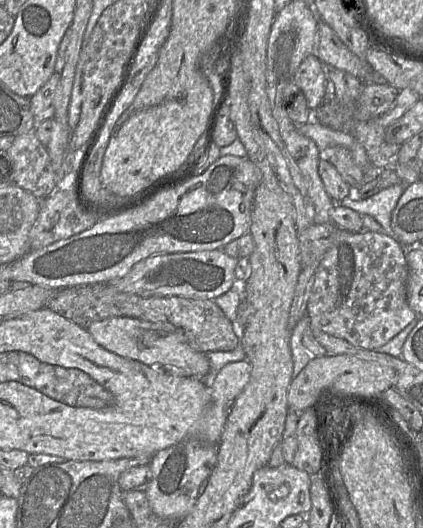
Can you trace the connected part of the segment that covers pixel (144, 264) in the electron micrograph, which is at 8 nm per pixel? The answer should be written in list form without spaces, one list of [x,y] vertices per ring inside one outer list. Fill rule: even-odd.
[[[223,250],[157,254],[135,264],[124,277],[106,283],[120,292],[142,297],[214,300],[231,289],[238,260]]]

